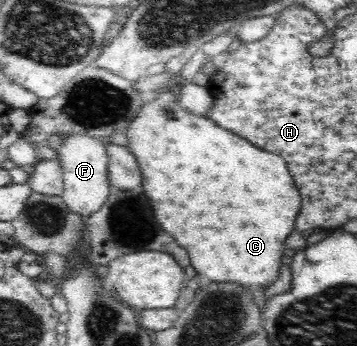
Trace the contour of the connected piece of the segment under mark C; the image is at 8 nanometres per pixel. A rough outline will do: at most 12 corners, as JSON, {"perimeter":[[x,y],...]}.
{"perimeter":[[172,88],[125,131],[197,275],[279,279],[287,162]]}

